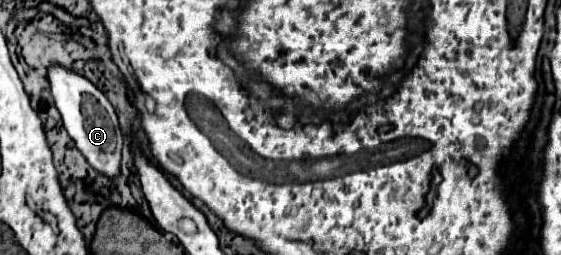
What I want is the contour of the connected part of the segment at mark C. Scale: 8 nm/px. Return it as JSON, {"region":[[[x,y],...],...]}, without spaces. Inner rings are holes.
{"region":[[[52,66],[48,72],[50,78],[50,90],[56,102],[58,112],[62,114],[64,120],[64,128],[70,134],[70,138],[74,140],[76,148],[84,154],[84,158],[88,160],[88,164],[102,176],[114,180],[120,176],[120,160],[122,160],[122,146],[124,146],[124,136],[122,130],[118,126],[118,118],[116,112],[112,108],[112,104],[108,102],[108,98],[84,76],[66,70],[62,66]],[[86,102],[96,102],[96,106],[100,108],[100,114],[88,114],[84,112]]]}

